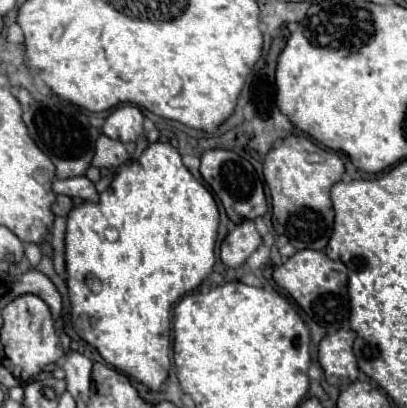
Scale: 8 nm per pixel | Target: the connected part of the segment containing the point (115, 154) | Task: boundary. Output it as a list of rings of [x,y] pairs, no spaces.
[[[101,134],[95,142],[95,158],[93,158],[93,166],[97,168],[117,168],[121,166],[125,160],[129,158],[127,150],[125,150],[125,144],[119,142],[119,140],[111,140],[107,138],[105,134]]]

